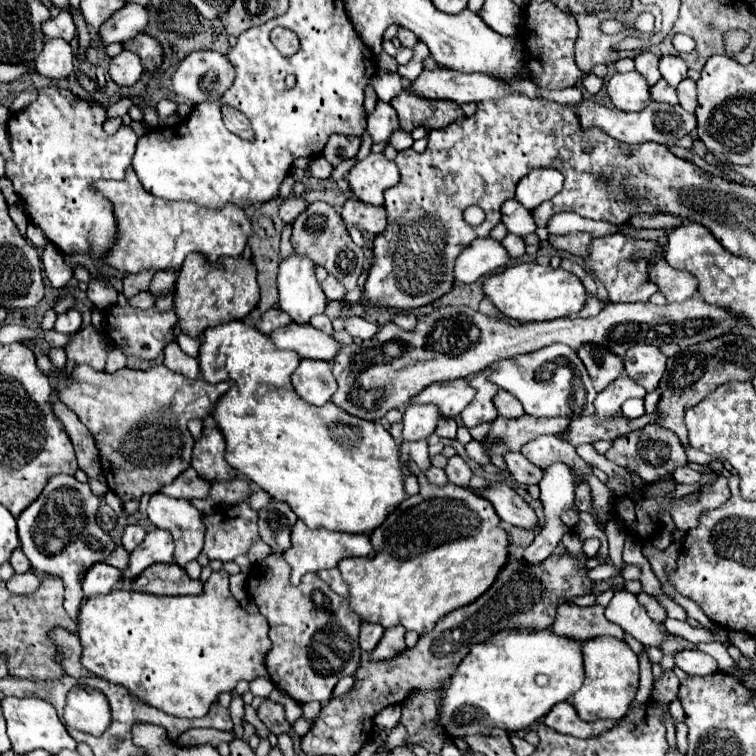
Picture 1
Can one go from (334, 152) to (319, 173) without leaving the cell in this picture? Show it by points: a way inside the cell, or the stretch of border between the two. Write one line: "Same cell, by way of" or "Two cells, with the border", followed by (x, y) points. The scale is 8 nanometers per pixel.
Two cells, with the border (321, 155), (333, 167)

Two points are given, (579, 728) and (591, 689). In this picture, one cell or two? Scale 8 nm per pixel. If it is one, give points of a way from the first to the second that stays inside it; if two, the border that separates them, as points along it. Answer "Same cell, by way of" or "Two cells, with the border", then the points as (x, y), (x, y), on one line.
Two cells, with the border (571, 701), (578, 716), (584, 722), (595, 722), (599, 719), (619, 721)

